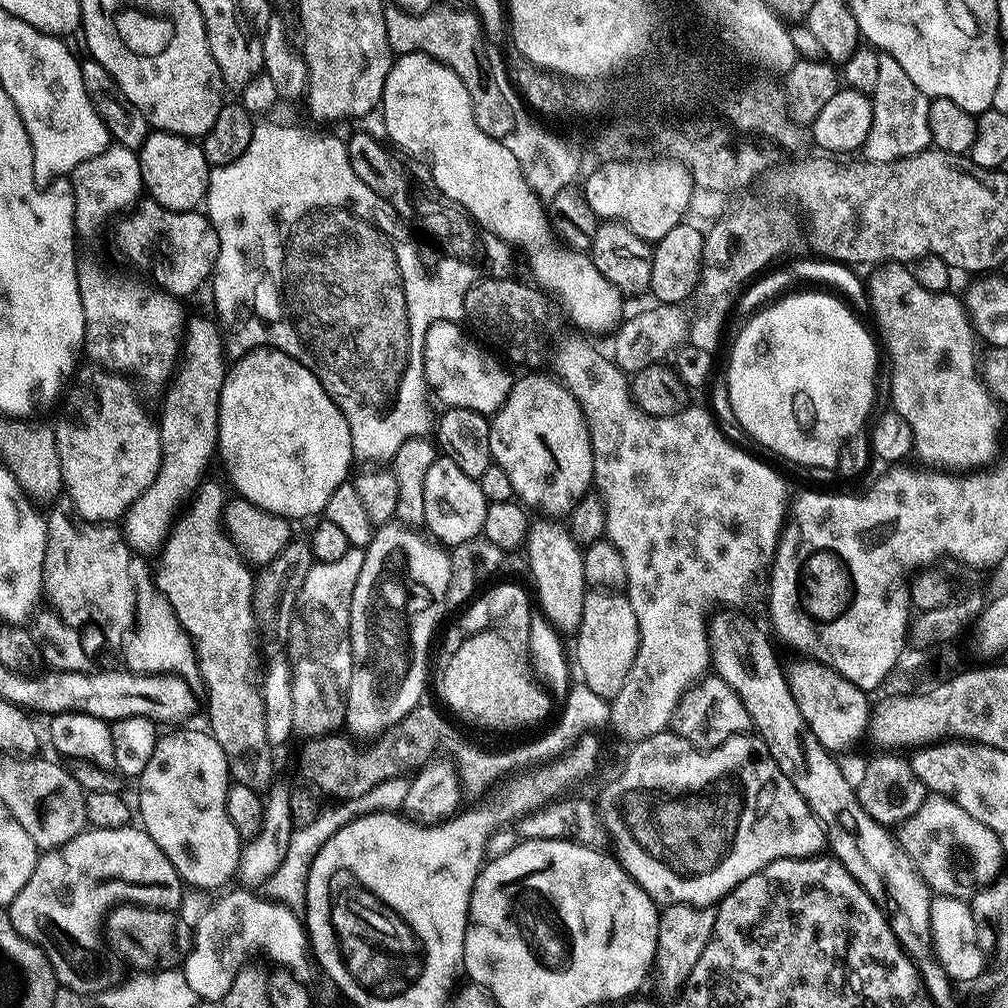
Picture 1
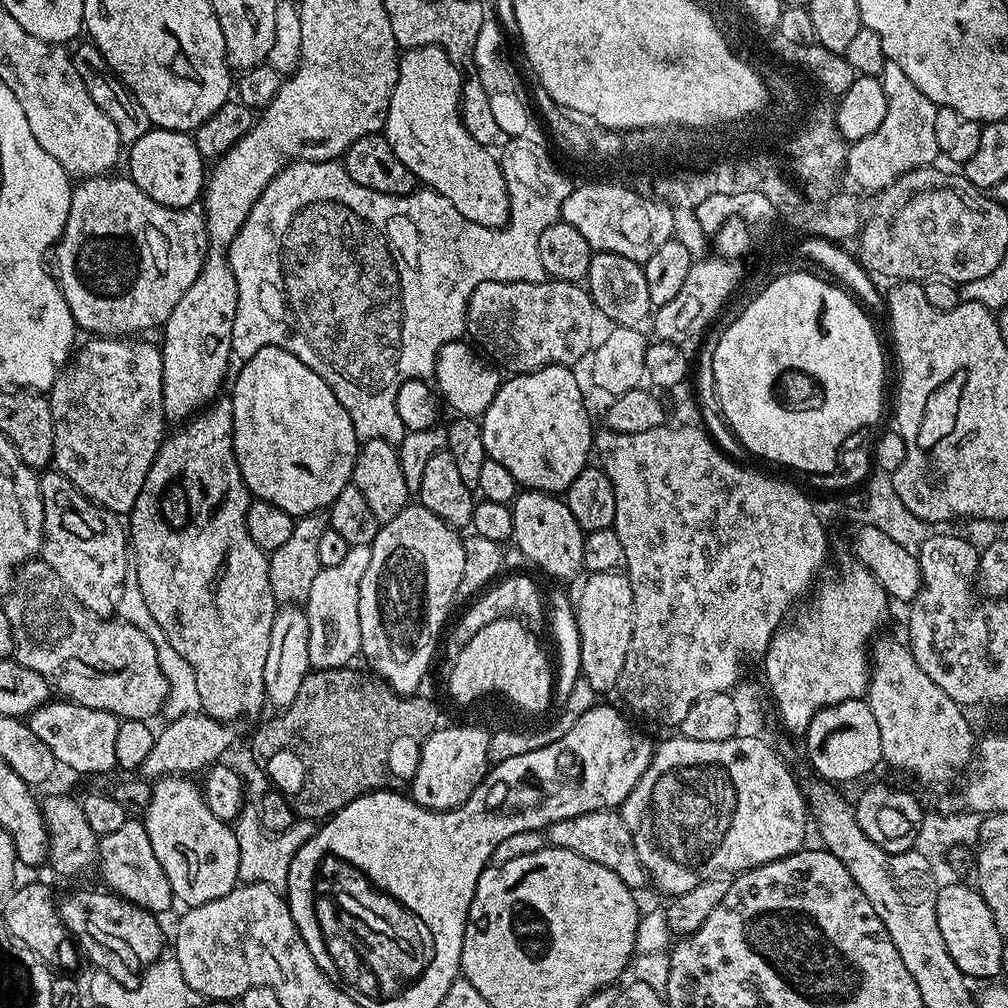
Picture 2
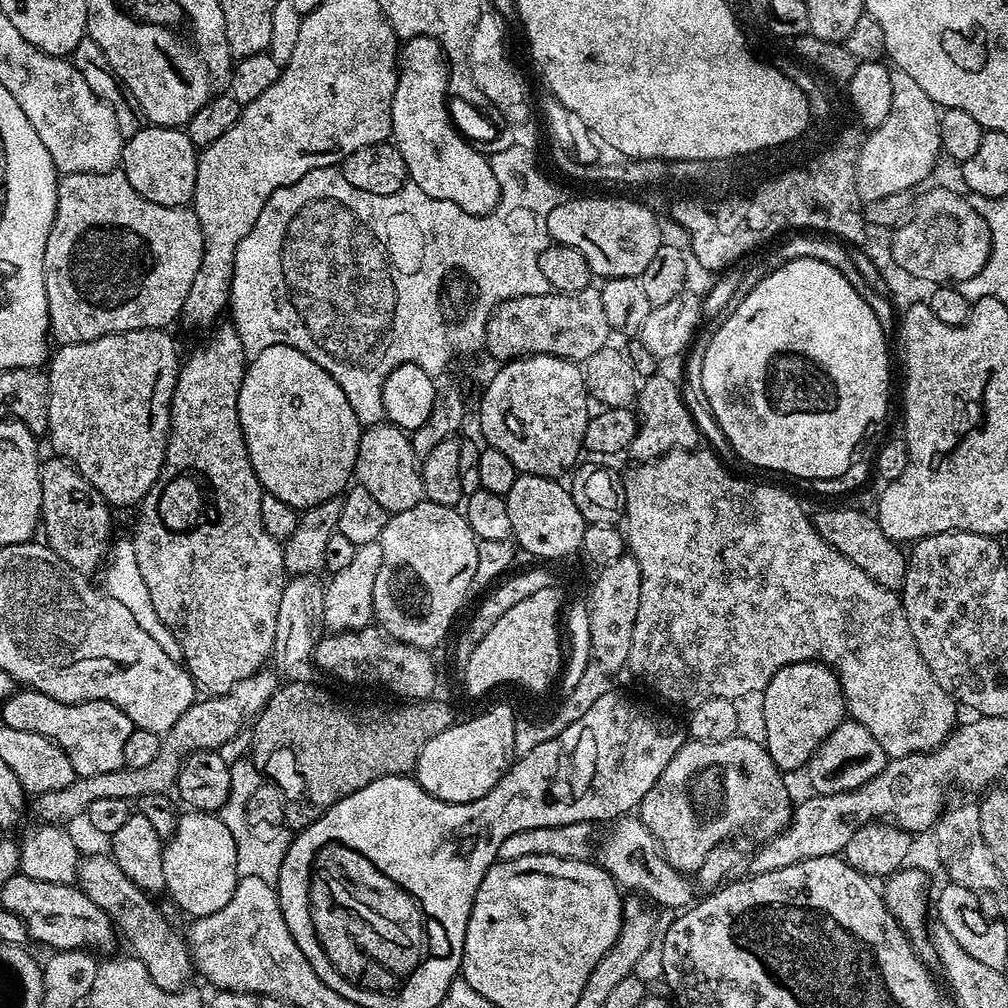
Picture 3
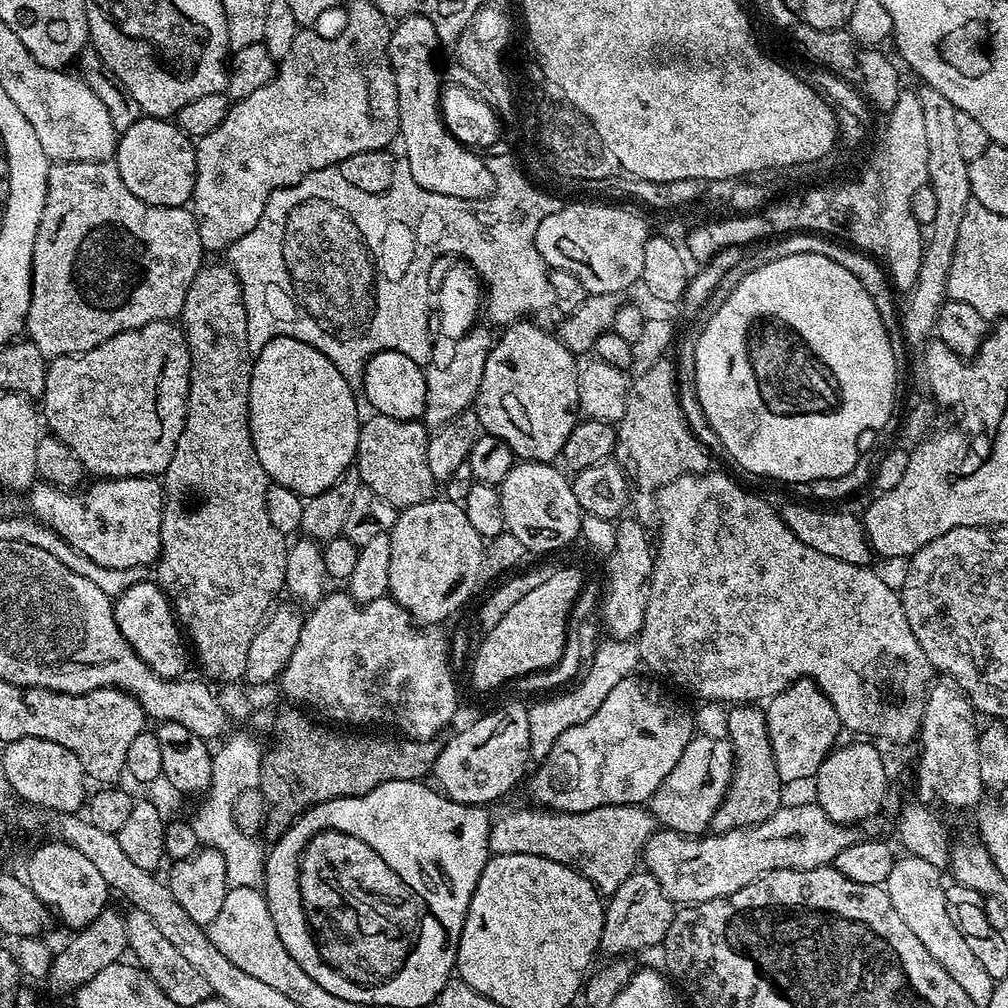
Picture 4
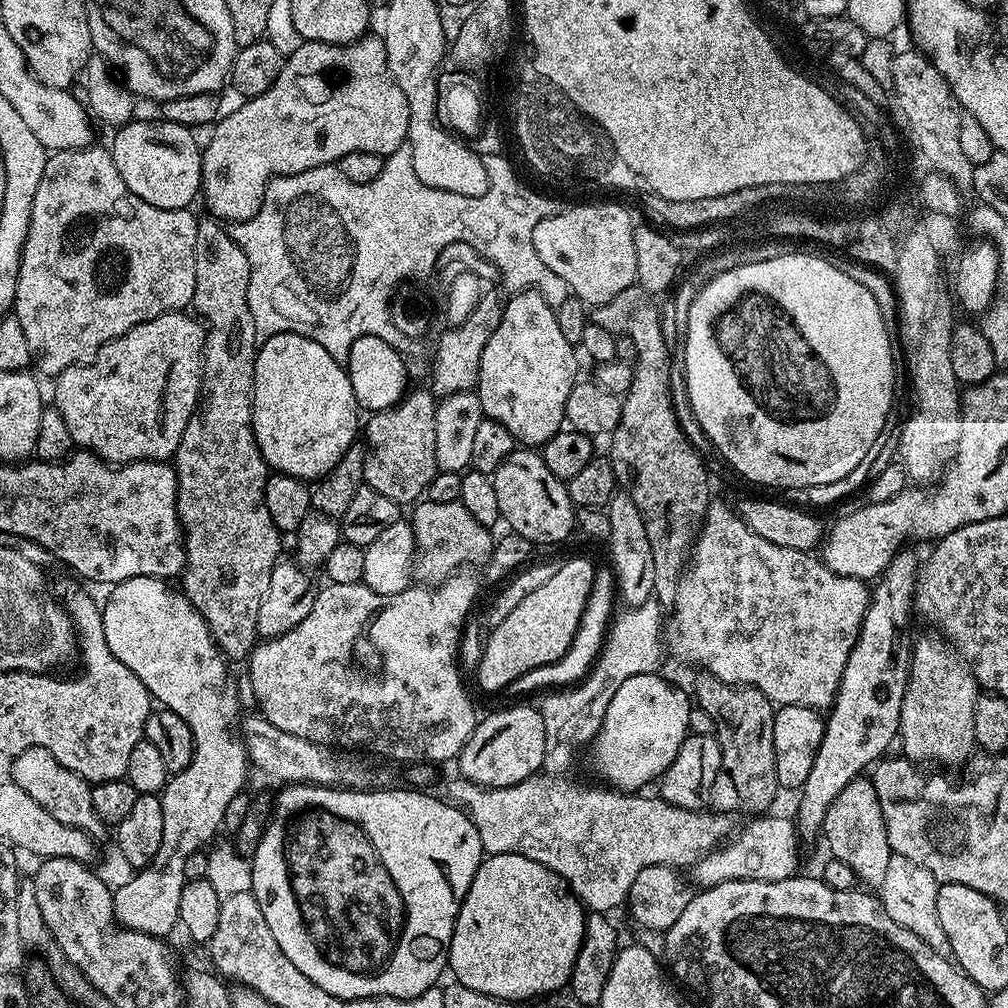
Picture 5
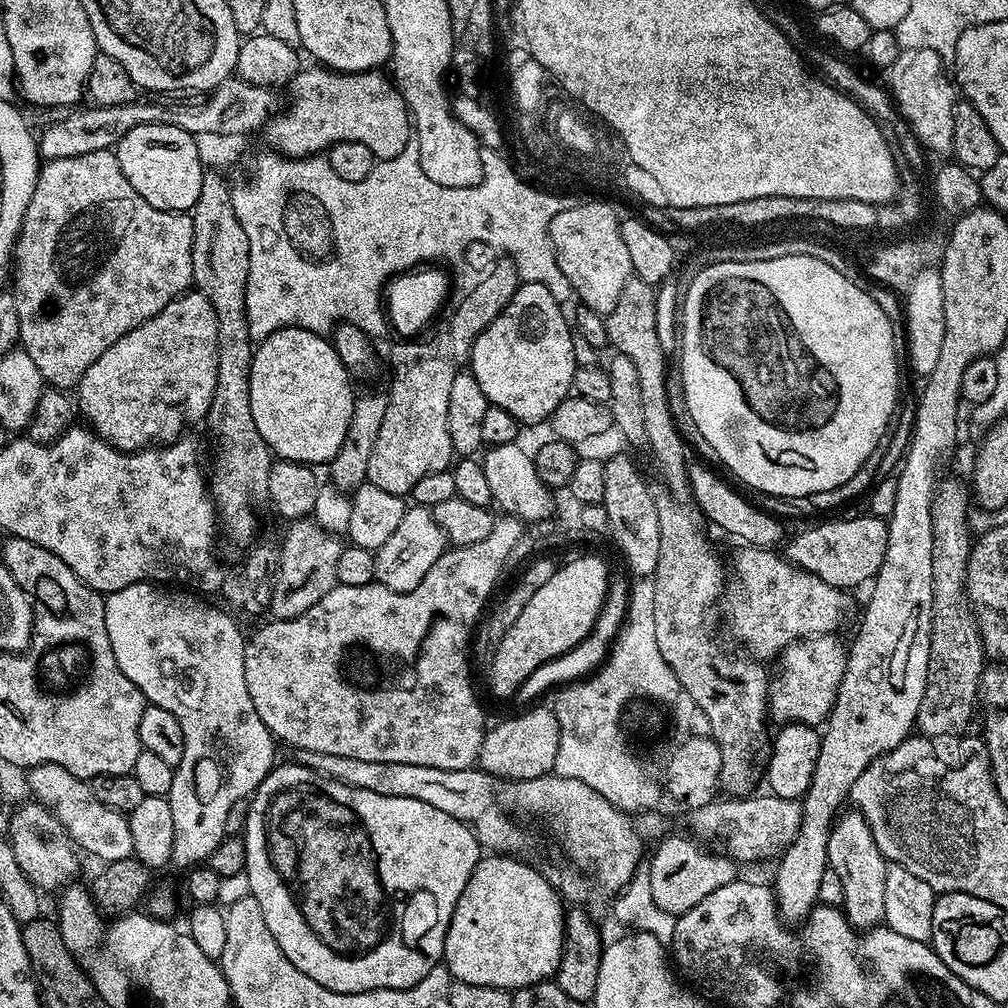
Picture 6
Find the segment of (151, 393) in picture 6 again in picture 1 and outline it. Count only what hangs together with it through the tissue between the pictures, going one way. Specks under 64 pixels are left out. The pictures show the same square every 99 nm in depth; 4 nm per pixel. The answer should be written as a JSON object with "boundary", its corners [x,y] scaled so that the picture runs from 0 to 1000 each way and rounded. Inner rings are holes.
{"boundary":[[[95,367],[99,369],[83,369],[79,374],[74,374],[75,382],[70,385],[66,390],[65,396],[63,398],[63,401],[63,414],[61,415],[57,421],[54,421],[54,428],[56,431],[56,441],[58,442],[58,458],[62,458],[62,474],[63,475],[63,487],[67,488],[67,492],[70,503],[73,505],[76,512],[81,516],[90,516],[93,520],[102,520],[104,518],[115,518],[122,513],[123,509],[126,508],[127,503],[140,492],[140,490],[147,485],[153,478],[153,474],[157,470],[159,465],[159,426],[154,420],[151,421],[143,414],[141,406],[135,402],[135,397],[131,394],[131,389],[127,386],[126,372],[112,369],[110,367]]]}

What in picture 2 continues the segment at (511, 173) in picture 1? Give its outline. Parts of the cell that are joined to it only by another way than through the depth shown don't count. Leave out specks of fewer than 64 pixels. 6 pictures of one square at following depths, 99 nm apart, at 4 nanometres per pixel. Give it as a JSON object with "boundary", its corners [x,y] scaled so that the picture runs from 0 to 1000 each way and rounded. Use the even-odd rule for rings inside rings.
{"boundary":[[[435,46],[406,48],[397,56],[395,81],[389,90],[385,106],[383,134],[391,153],[403,161],[418,184],[438,192],[466,220],[483,226],[499,226],[504,220],[504,183],[495,158],[485,148],[479,147],[462,129],[458,118],[457,68]]]}

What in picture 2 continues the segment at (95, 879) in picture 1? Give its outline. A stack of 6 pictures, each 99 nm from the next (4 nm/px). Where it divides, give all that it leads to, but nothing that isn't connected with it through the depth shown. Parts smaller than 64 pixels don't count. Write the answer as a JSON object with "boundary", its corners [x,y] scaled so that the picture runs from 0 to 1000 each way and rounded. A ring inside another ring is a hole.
{"boundary":[[[128,812],[113,827],[98,830],[97,858],[108,882],[116,889],[122,890],[131,897],[139,898],[152,906],[160,907],[173,897],[169,874],[165,864],[153,849],[149,831],[138,813]],[[28,877],[25,881],[18,881],[7,890],[9,893],[5,895],[2,905],[2,911],[10,927],[14,927],[16,933],[30,938],[30,942],[34,942],[34,946],[38,946],[38,950],[42,950],[45,956],[53,961],[71,962],[67,960],[73,959],[78,952],[80,954],[81,948],[75,934],[60,913],[58,897],[56,893],[52,894],[51,883],[44,877]]]}

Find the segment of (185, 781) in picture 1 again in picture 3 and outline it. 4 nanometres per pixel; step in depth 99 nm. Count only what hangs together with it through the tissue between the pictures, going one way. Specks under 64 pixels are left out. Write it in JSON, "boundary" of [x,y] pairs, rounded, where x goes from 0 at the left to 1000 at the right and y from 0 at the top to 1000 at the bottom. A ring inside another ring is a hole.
{"boundary":[[[184,805],[176,811],[176,824],[163,837],[161,863],[166,888],[188,911],[215,906],[228,895],[234,882],[235,840],[232,829],[224,822],[217,809],[206,806]]]}

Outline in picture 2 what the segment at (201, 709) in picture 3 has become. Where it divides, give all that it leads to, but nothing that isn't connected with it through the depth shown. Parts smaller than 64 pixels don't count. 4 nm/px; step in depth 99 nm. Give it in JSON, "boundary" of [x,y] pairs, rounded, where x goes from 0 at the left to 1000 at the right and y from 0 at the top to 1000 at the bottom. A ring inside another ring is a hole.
{"boundary":[[[193,704],[188,710],[179,710],[171,714],[163,723],[155,726],[155,734],[148,751],[137,763],[142,773],[156,774],[169,769],[186,769],[197,767],[204,761],[215,757],[219,750],[234,734],[234,726],[229,717],[213,714],[211,710],[202,709]]]}

